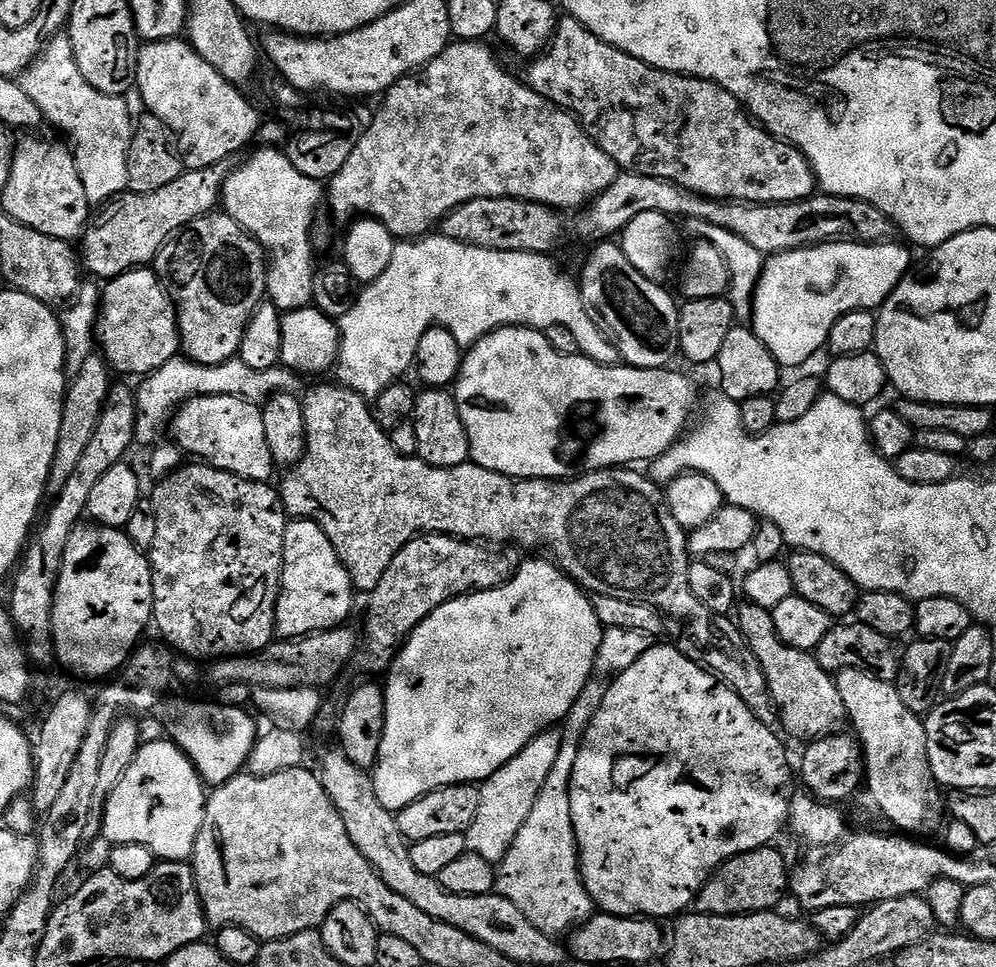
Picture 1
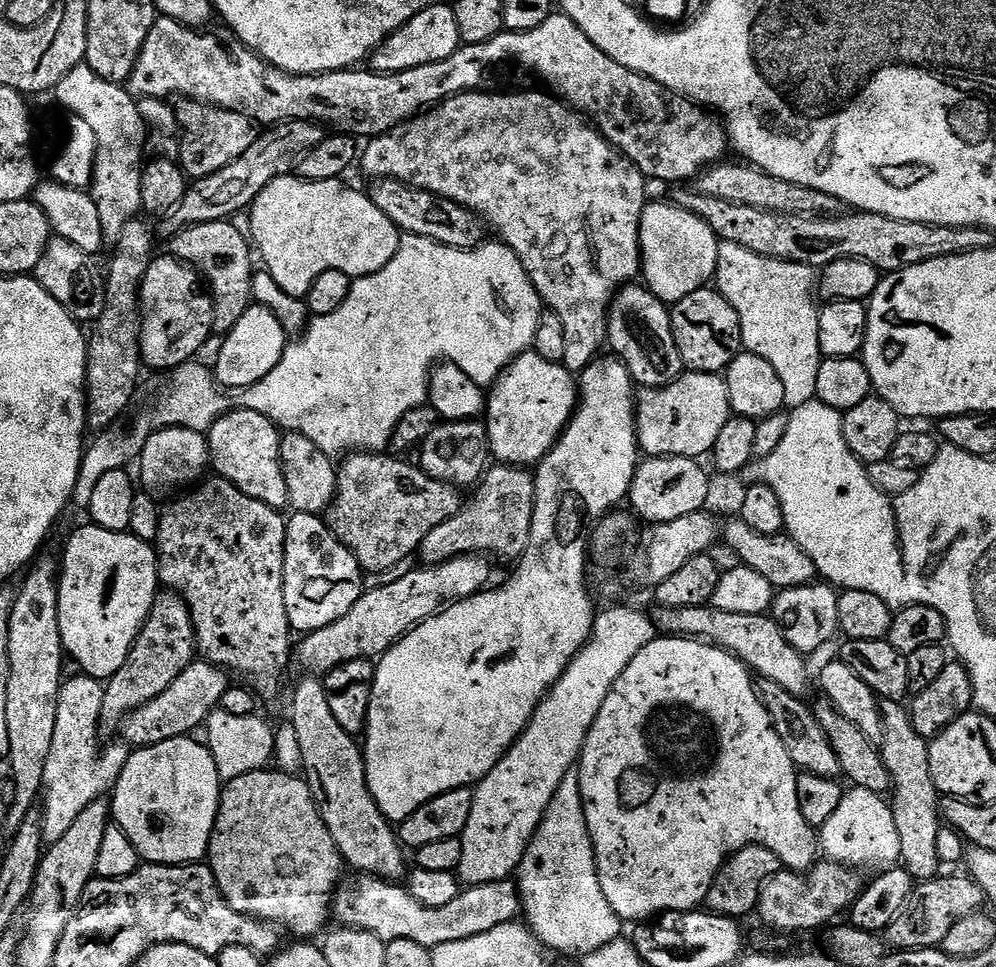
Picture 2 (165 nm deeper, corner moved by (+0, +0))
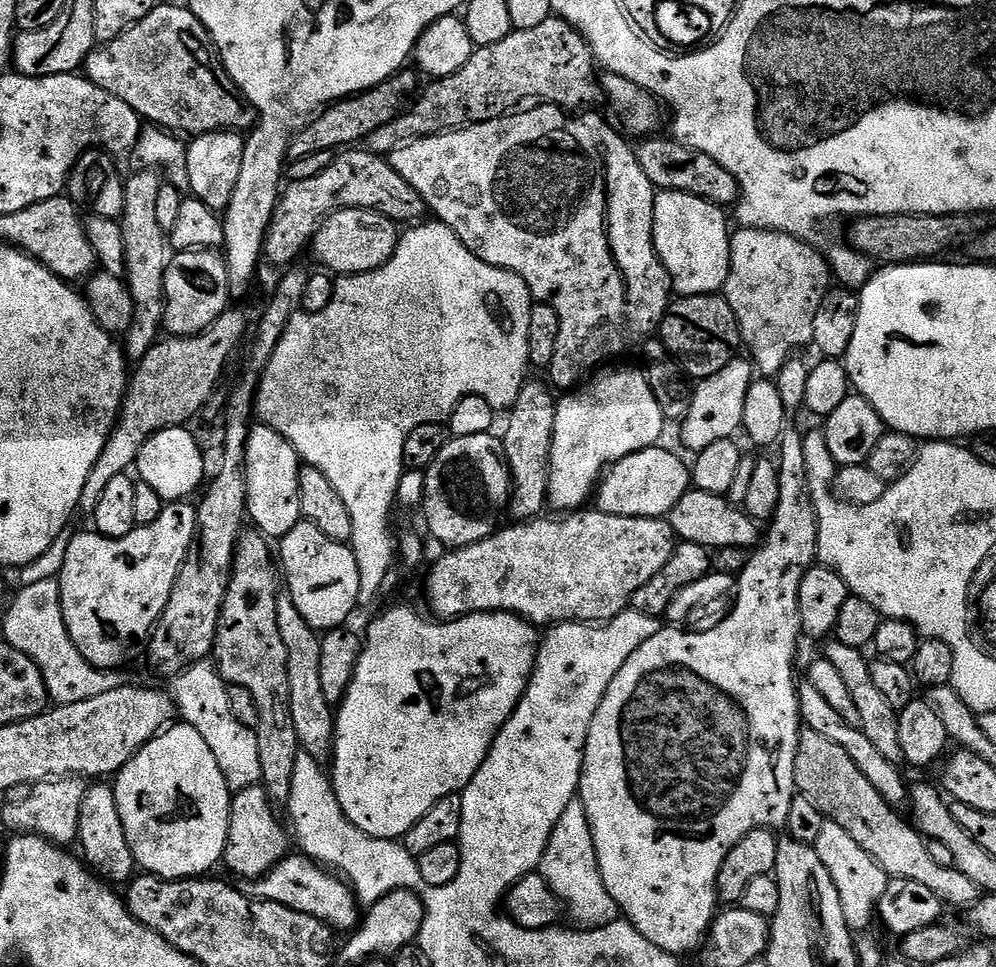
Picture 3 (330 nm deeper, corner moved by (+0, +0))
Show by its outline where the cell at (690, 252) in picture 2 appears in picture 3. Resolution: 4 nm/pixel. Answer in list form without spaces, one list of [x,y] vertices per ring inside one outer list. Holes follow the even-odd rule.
[[[657,191],[654,202],[654,246],[672,279],[677,297],[710,296],[723,289],[730,274],[730,227],[719,204],[685,192]]]

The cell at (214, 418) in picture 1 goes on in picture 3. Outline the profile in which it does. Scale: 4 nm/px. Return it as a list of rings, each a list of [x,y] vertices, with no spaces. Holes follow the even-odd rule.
[[[257,423],[248,430],[244,447],[244,481],[246,482],[247,519],[254,523],[255,531],[265,538],[283,538],[301,522],[298,502],[298,478],[302,461],[300,455],[269,424]]]

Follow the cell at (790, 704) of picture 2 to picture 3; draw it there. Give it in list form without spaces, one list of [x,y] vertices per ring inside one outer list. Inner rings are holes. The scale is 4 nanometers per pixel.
[[[801,727],[798,750],[794,754],[794,782],[797,793],[810,798],[825,821],[837,823],[891,879],[910,878],[910,882],[918,882],[933,894],[938,894],[945,905],[952,907],[953,904],[961,910],[980,899],[980,888],[970,882],[966,874],[957,868],[938,866],[938,862],[930,858],[928,840],[905,817],[904,821],[896,813],[899,811],[886,803],[874,786],[870,786],[870,781],[858,766],[854,766],[850,754],[846,754],[842,746],[805,727]]]

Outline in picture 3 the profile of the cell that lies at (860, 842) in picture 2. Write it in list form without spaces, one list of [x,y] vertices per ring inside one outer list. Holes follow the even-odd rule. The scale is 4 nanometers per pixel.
[[[825,821],[814,845],[822,864],[829,871],[835,889],[838,890],[842,916],[853,932],[867,931],[874,922],[874,915],[890,877],[873,862],[864,850],[837,823]]]

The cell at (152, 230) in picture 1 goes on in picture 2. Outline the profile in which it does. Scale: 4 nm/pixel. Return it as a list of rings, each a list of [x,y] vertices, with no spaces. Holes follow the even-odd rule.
[[[287,120],[284,124],[273,124],[261,131],[254,144],[240,158],[234,158],[230,166],[222,166],[222,170],[202,177],[189,187],[176,209],[159,221],[161,234],[165,238],[171,238],[183,228],[195,224],[232,220],[239,212],[247,213],[258,194],[262,194],[262,190],[266,190],[274,178],[293,175],[301,158],[323,142],[325,135],[325,129],[321,125],[305,120]]]

